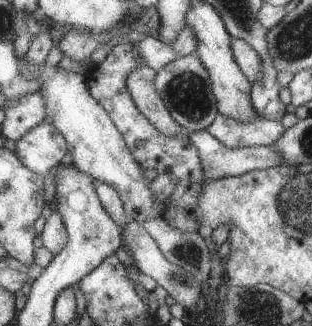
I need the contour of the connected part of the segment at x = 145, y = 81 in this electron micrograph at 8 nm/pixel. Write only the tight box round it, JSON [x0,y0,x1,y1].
[125,64,189,136]

